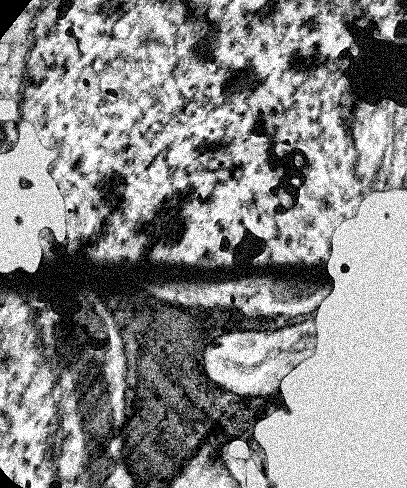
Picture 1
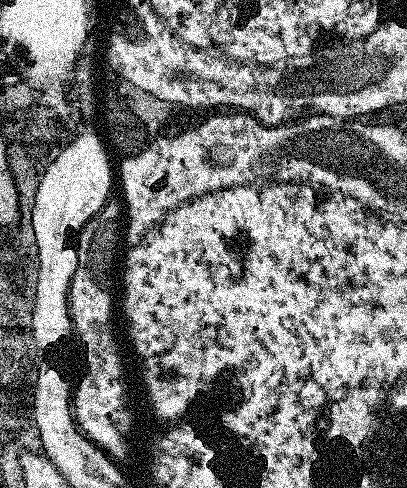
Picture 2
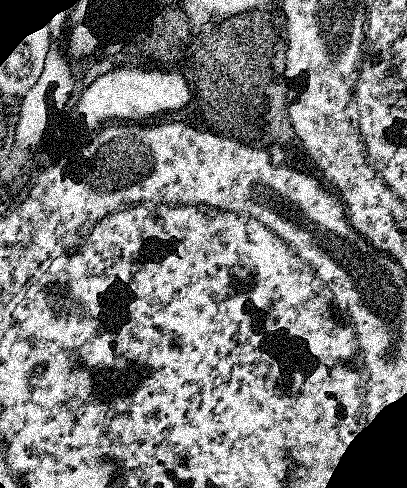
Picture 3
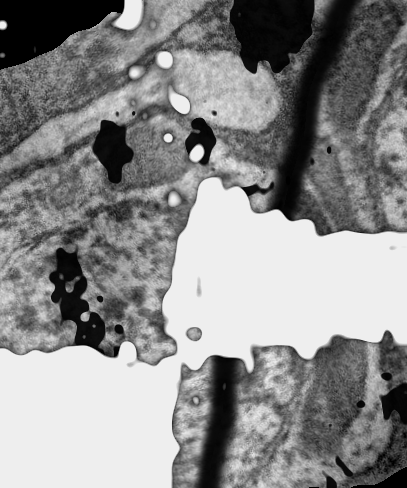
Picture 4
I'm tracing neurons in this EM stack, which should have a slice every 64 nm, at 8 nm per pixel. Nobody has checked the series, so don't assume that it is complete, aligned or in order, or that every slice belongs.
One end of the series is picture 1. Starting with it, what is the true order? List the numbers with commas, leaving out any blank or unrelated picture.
1, 4, 2, 3

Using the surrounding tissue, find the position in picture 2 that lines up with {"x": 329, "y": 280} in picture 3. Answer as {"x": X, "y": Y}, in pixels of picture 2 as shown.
{"x": 291, "y": 178}

